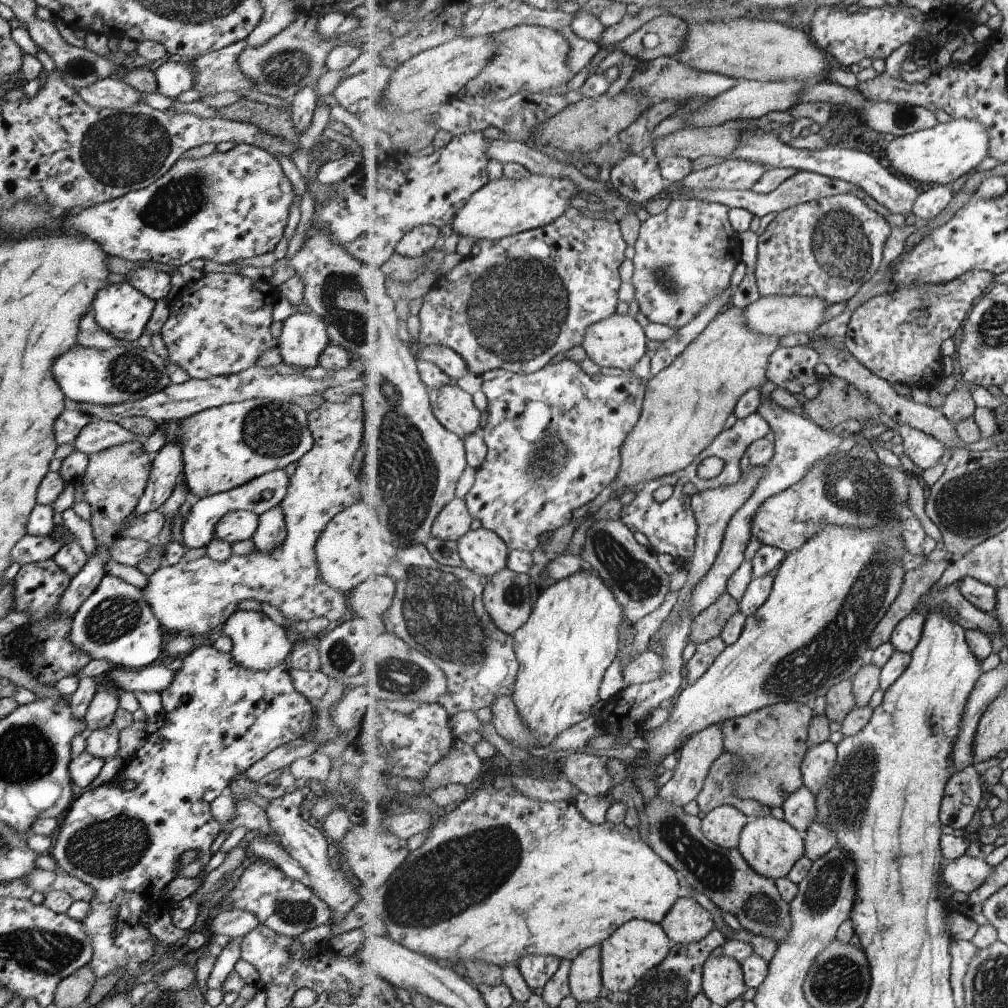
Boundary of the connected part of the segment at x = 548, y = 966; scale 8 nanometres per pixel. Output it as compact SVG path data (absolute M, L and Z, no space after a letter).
M531 955L522 958L518 966L532 992L541 996L546 984L554 978L554 974L559 970L561 963L562 959L551 955L544 957Z

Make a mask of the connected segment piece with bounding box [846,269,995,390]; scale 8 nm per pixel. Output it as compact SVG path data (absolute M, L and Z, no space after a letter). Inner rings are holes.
M973 269L944 285L904 285L870 298L852 312L846 348L890 384L930 390L943 378L941 344L963 327L973 304L995 285L993 278L992 272Z

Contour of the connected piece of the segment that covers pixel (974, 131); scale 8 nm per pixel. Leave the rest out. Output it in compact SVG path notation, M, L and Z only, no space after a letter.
M952 119L930 129L896 137L886 149L891 166L904 178L923 184L951 185L953 180L971 172L990 154L990 129L975 119Z

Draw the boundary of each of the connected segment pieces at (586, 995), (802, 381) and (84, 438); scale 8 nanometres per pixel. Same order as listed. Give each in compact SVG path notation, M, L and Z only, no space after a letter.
M602 945L586 948L572 960L570 989L577 1002L591 1002L599 998L603 990Z
M781 344L777 350L771 355L770 367L768 370L768 378L773 382L775 387L781 387L795 396L801 398L801 392L815 384L815 366L820 363L820 354L812 344L797 345L794 347L786 347Z
M91 419L89 424L81 428L71 443L75 451L90 455L107 447L135 440L136 437L118 423Z

